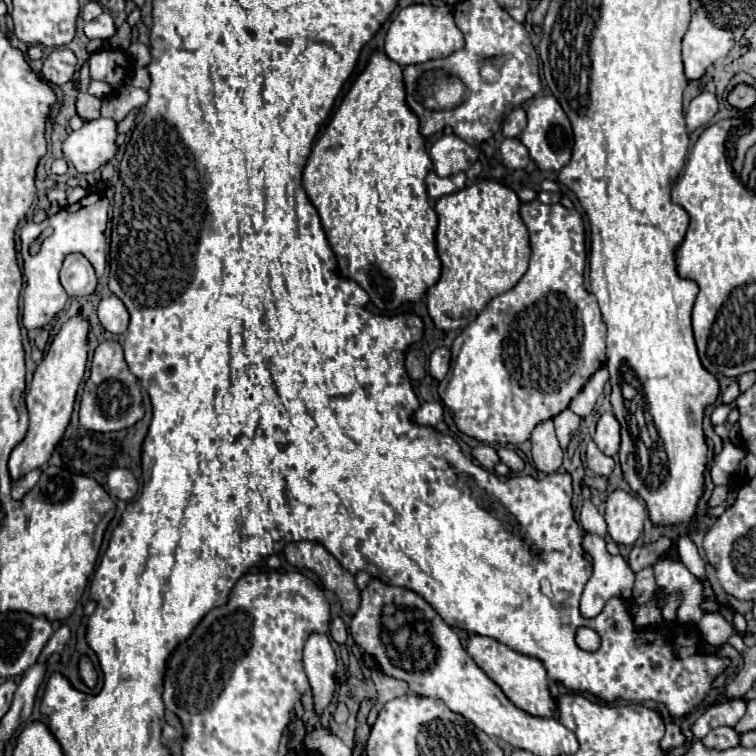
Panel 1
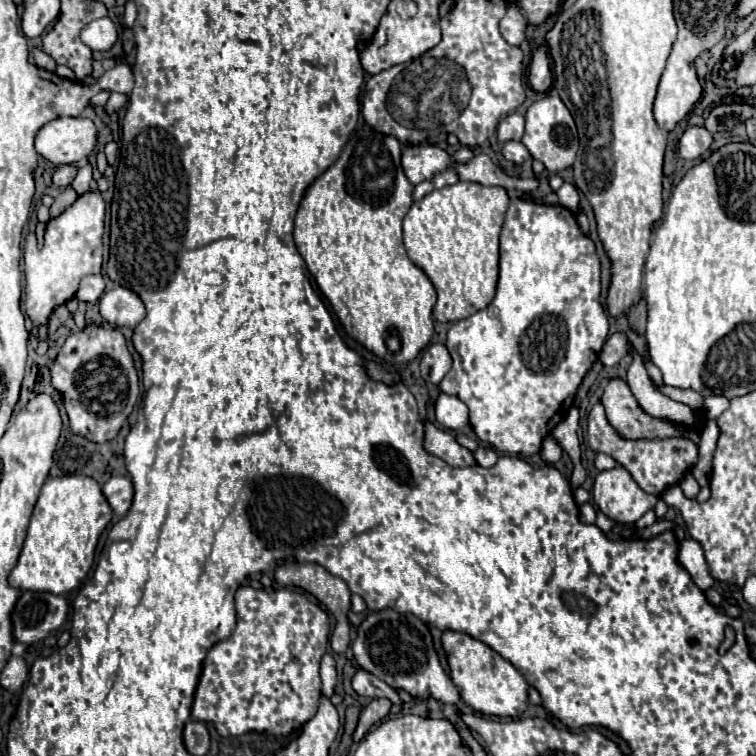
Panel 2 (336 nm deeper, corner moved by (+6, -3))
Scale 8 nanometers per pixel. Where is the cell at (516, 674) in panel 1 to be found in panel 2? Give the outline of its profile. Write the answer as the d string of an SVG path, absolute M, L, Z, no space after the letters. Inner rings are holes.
M444 630L442 648L450 666L450 680L456 684L460 698L474 712L502 718L518 718L524 714L528 708L528 684L508 660L504 660L484 642L454 630Z

